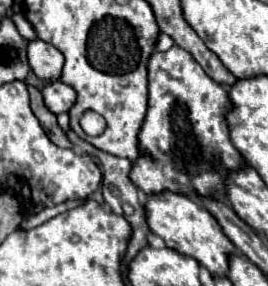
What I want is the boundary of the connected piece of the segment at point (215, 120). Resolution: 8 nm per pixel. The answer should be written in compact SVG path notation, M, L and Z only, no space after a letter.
M172 45L168 51L158 53L154 51L148 59L148 113L144 119L144 125L140 129L140 159L134 163L130 179L142 189L144 193L160 193L164 189L170 191L180 191L186 195L198 195L204 197L224 197L224 187L222 187L222 177L226 169L218 167L242 167L244 159L236 151L236 147L230 141L230 131L224 115L230 109L228 93L226 89L210 79L204 69L196 63L196 59L184 51L178 45Z

